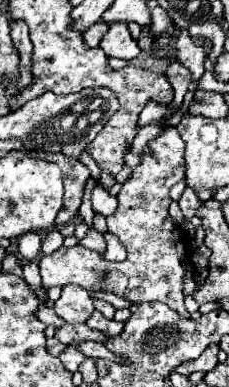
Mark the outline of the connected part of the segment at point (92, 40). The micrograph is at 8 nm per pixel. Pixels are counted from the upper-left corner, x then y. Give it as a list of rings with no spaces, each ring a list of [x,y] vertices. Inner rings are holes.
[[[103,21],[95,23],[93,27],[89,27],[89,29],[83,33],[85,45],[89,45],[89,47],[97,49],[97,47],[99,47],[99,41],[101,41],[101,37],[107,33],[107,29],[109,29],[109,25],[107,25],[107,23],[103,23]]]

